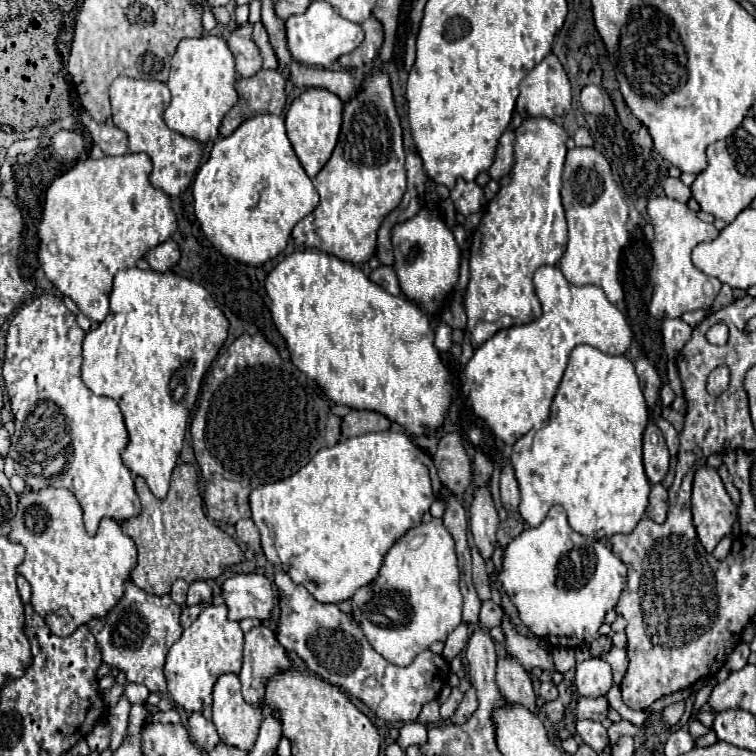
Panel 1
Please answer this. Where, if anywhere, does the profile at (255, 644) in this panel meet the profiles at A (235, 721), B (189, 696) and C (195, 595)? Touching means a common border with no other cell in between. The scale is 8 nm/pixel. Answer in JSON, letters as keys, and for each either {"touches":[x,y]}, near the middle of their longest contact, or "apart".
{"A":{"touches":[243,695]},"B":{"touches":[242,653]},"C":"apart"}

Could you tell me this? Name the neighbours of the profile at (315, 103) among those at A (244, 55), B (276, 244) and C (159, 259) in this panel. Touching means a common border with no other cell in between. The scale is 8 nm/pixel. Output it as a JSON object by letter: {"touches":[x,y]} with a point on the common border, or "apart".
{"A":"apart","B":{"touches":[294,150]},"C":"apart"}

